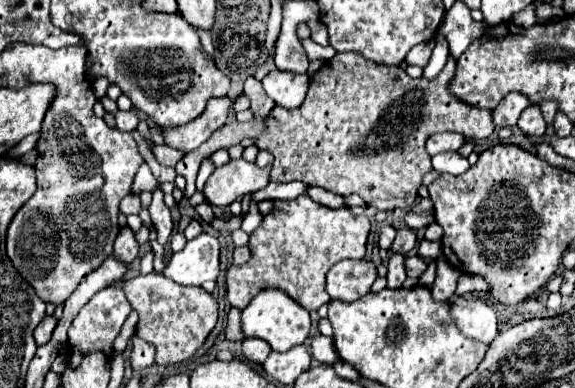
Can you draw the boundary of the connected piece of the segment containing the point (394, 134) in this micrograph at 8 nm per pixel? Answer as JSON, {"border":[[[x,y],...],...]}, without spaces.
{"border":[[[359,51],[349,53],[335,53],[333,59],[325,61],[323,67],[313,75],[313,85],[305,101],[297,109],[285,109],[275,105],[267,117],[255,117],[251,121],[227,123],[225,127],[217,129],[203,145],[195,151],[189,151],[175,167],[179,175],[187,179],[187,193],[195,191],[195,179],[199,173],[199,165],[203,159],[211,157],[221,147],[233,147],[243,139],[253,139],[259,149],[269,151],[275,157],[271,169],[271,181],[287,183],[287,181],[301,181],[309,187],[317,185],[337,195],[351,195],[357,193],[365,199],[367,205],[375,209],[397,209],[397,207],[413,207],[417,199],[417,189],[425,173],[429,173],[431,157],[425,151],[425,141],[433,133],[441,131],[455,131],[467,129],[469,141],[487,139],[493,131],[493,111],[491,109],[477,109],[473,105],[463,103],[453,93],[449,93],[449,83],[455,75],[455,61],[449,57],[443,71],[433,79],[411,79],[401,67],[383,67],[369,59],[365,59]]]}

